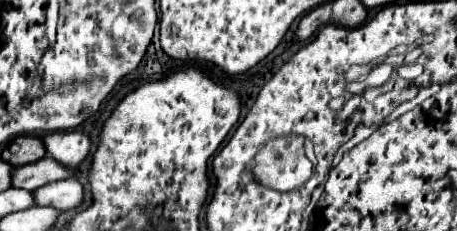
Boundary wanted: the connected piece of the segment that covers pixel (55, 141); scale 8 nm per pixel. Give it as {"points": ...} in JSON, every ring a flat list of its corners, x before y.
{"points":[[79,131,51,133,43,141,45,141,47,155,69,165,69,167,77,167,87,157,87,153,91,149,89,135,79,133]]}

